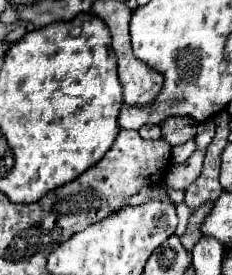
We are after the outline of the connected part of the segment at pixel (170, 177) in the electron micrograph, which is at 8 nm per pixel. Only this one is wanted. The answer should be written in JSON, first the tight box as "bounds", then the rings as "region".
{"bounds":[164,150,206,190],"region":[[[196,150],[184,164],[172,164],[166,170],[164,184],[174,190],[186,190],[200,176],[204,154],[206,154],[204,150]]]}

